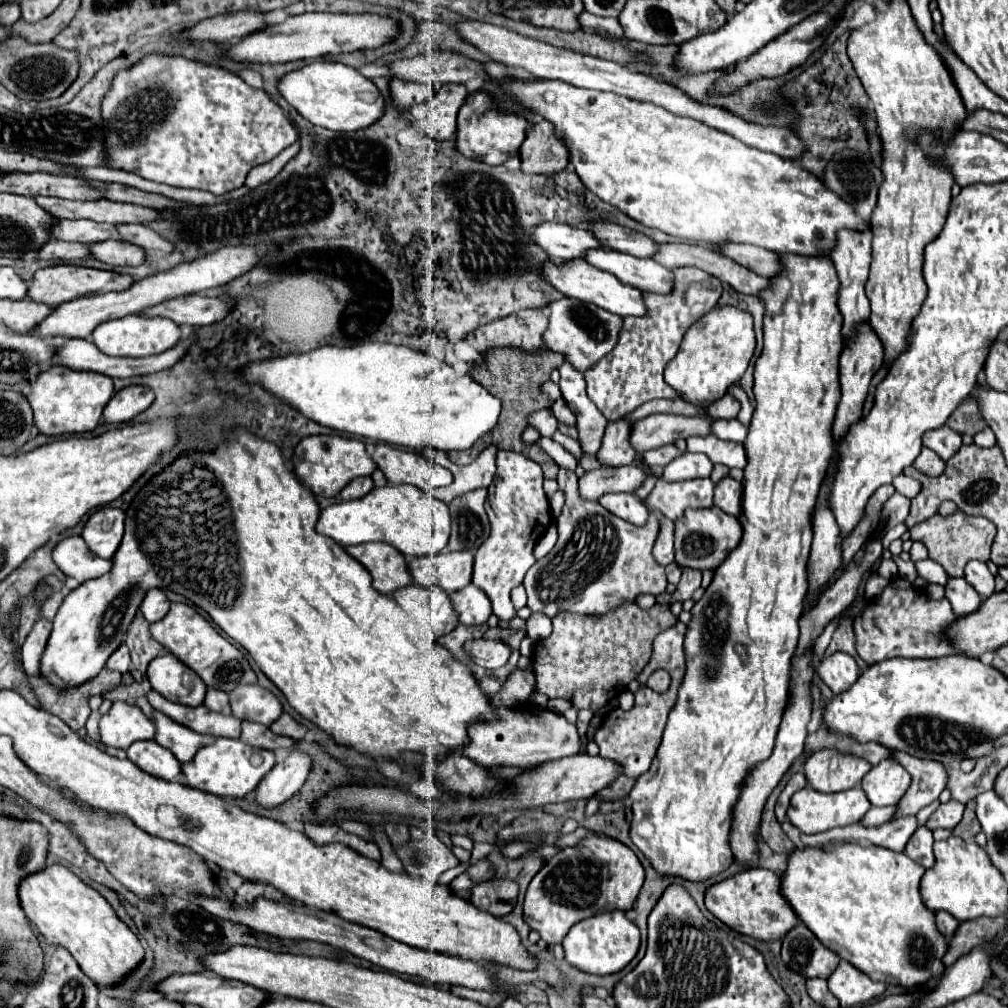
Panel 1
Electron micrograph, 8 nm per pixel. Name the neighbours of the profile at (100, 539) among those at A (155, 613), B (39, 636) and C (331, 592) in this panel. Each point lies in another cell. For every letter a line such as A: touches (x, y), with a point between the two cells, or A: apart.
A: apart
B: apart
C: touches (122, 537)

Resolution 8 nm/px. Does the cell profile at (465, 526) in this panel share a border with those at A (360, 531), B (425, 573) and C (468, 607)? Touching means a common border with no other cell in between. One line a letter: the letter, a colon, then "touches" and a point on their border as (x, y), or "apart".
A: touches (450, 526)
B: touches (460, 550)
C: apart

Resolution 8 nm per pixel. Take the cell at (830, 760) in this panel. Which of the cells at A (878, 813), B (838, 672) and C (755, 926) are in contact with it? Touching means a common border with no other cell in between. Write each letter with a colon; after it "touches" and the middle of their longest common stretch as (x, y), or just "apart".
A: apart
B: apart
C: apart

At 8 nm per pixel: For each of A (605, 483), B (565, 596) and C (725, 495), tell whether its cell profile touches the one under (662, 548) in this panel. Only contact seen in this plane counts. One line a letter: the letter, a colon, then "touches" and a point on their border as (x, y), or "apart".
A: apart
B: touches (654, 543)
C: apart

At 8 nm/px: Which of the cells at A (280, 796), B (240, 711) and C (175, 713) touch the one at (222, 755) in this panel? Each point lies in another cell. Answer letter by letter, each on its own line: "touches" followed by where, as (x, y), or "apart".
A: touches (264, 775)
B: apart
C: touches (227, 737)

